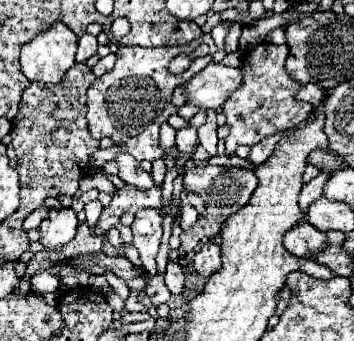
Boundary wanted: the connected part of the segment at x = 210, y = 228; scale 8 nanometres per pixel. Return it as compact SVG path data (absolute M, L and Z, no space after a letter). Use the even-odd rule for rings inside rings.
M205 165L205 167L195 167L191 171L185 173L183 185L187 187L187 191L197 191L205 203L207 203L207 215L203 217L203 225L193 225L189 231L181 233L181 249L185 253L193 251L195 245L203 239L203 237L215 237L219 235L219 229L223 225L223 221L237 213L243 205L247 205L249 197L253 195L255 187L257 187L257 177L251 169L229 169L229 167L213 167L213 165Z

